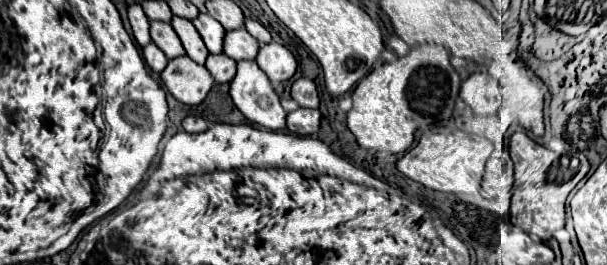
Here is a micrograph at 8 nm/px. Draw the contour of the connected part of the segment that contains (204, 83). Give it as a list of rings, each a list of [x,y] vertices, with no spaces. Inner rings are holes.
[[[177,56],[169,60],[167,68],[161,72],[161,80],[167,90],[183,104],[201,104],[213,86],[213,76],[209,70],[189,56]]]

